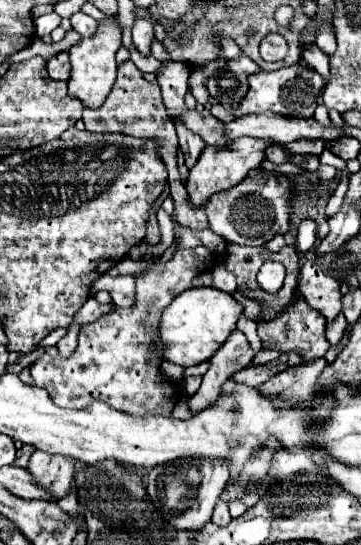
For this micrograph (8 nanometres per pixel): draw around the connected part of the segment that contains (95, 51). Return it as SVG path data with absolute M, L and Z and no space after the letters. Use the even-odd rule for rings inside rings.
M104 17L98 21L98 29L92 37L82 37L82 41L74 47L70 47L70 63L72 63L72 75L68 79L68 93L78 97L88 107L100 107L110 93L114 79L116 79L116 51L122 45L122 25L118 17Z

